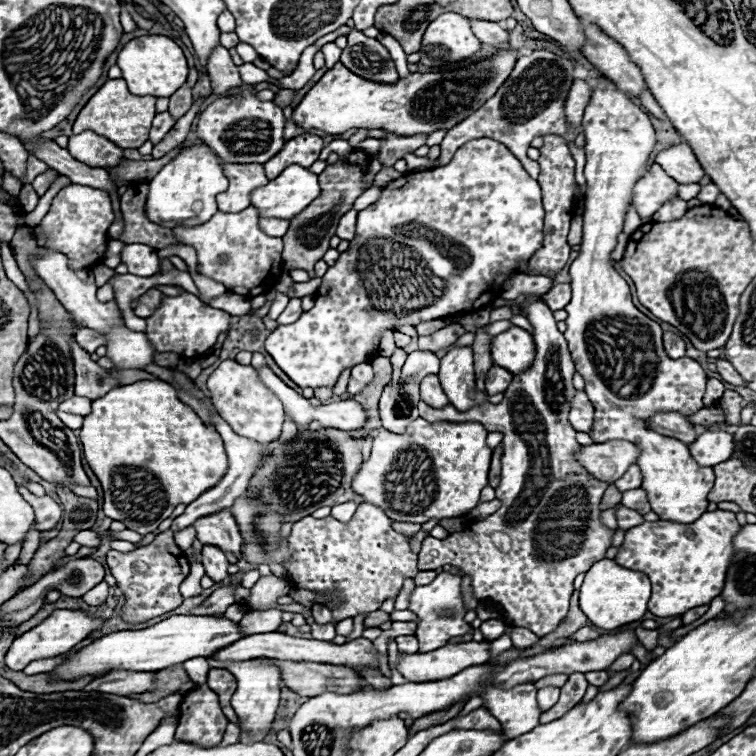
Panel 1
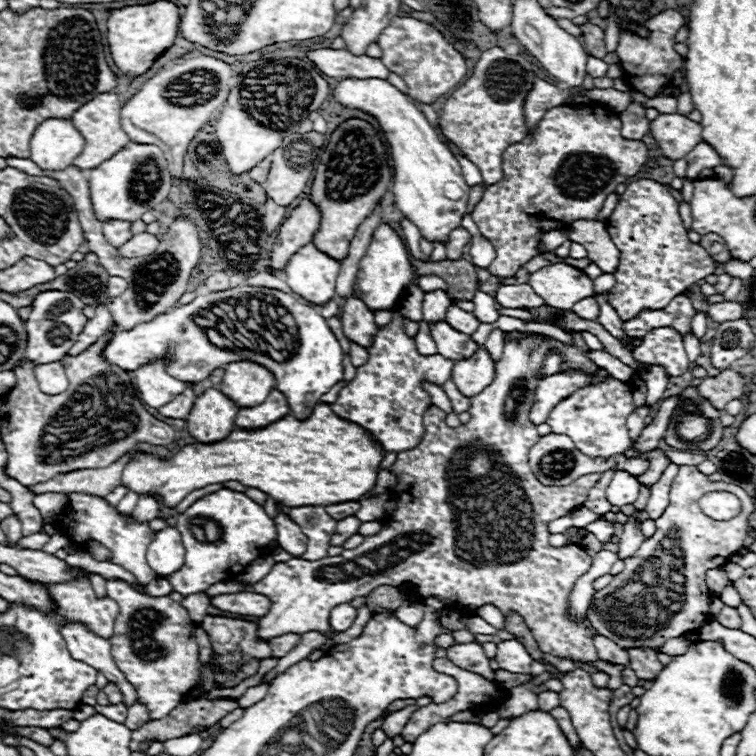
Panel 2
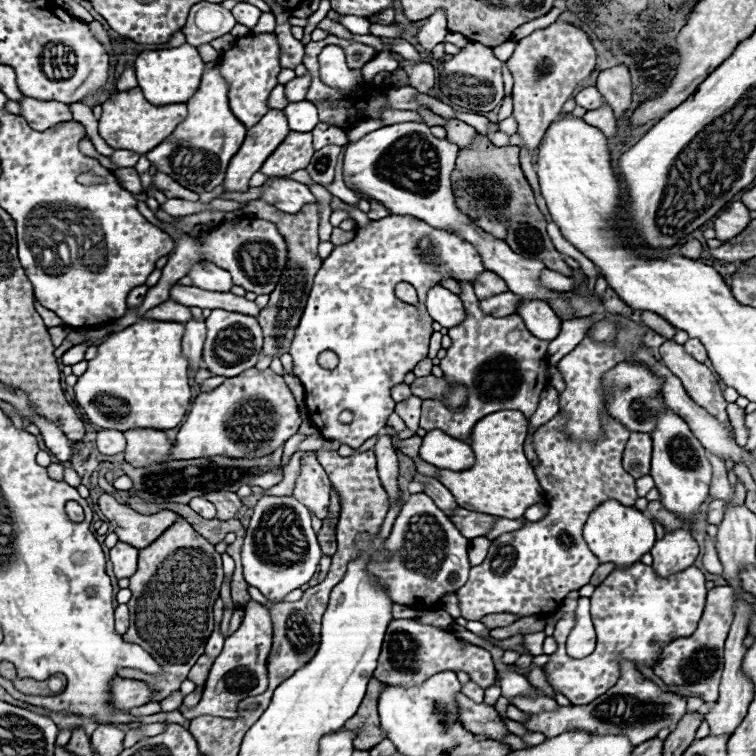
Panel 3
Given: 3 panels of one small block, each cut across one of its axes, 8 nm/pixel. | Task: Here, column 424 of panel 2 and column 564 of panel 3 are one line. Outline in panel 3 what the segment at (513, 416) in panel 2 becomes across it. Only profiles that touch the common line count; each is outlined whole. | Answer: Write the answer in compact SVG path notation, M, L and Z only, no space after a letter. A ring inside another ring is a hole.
M556 414L534 434L534 450L538 454L538 466L534 466L534 472L542 490L546 492L546 500L550 506L548 514L538 522L526 520L520 530L500 534L496 540L492 540L486 560L470 570L468 582L456 592L462 618L480 620L486 614L504 614L504 612L524 618L524 616L556 612L564 596L570 590L580 590L584 584L588 584L590 576L600 566L600 562L588 550L582 538L582 528L584 522L588 520L588 514L592 514L592 510L596 510L600 502L608 502L608 498L618 500L624 506L634 506L638 498L634 478L622 470L622 462L620 462L630 430L626 430L618 420L610 416L604 418L604 434L596 442L584 442L584 440L568 438L568 434L564 434L564 422L568 422L568 418L564 418L564 414Z

